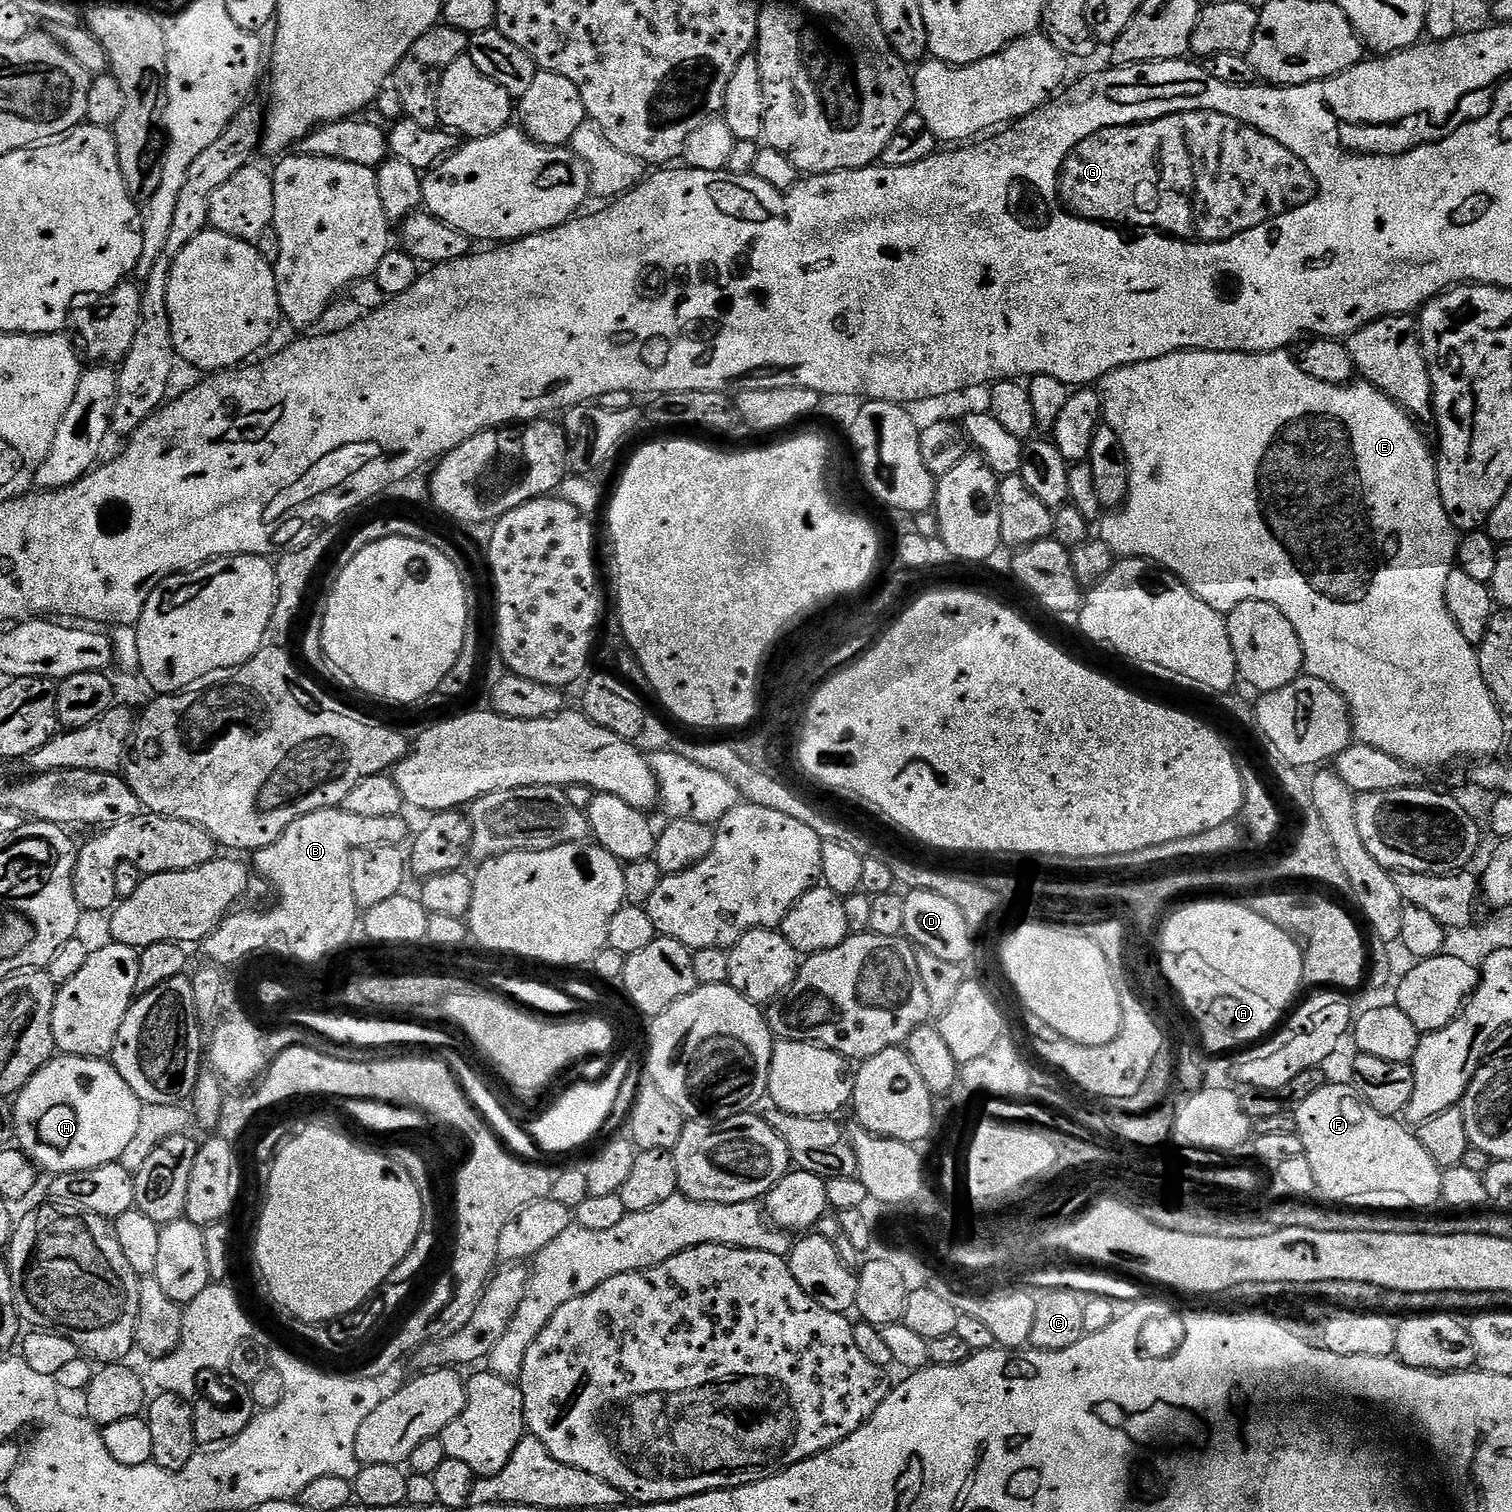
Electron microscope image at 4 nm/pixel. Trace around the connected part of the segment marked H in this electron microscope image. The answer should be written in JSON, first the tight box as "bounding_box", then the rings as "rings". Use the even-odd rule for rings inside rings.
{"bounding_box":[12,1054,142,1176],"rings":[[[60,1054],[49,1060],[45,1068],[38,1070],[38,1074],[34,1074],[34,1078],[30,1078],[27,1086],[20,1089],[18,1095],[15,1097],[12,1110],[14,1140],[20,1151],[25,1152],[36,1163],[37,1169],[44,1171],[45,1168],[48,1174],[61,1176],[74,1170],[94,1170],[94,1166],[106,1166],[107,1164],[114,1164],[119,1161],[120,1155],[124,1153],[126,1146],[134,1139],[134,1134],[138,1131],[138,1118],[140,1117],[141,1107],[142,1102],[136,1097],[134,1090],[130,1090],[130,1086],[126,1086],[122,1074],[118,1074],[118,1070],[107,1059],[91,1060],[90,1058],[82,1058],[81,1056]]]}

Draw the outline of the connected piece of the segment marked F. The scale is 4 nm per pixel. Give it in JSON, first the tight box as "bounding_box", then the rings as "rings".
{"bounding_box":[1295,1082,1443,1210],"rings":[[[1326,1082],[1318,1090],[1314,1090],[1314,1094],[1310,1094],[1310,1098],[1306,1098],[1295,1109],[1296,1118],[1295,1135],[1300,1136],[1300,1144],[1302,1147],[1302,1155],[1308,1160],[1308,1165],[1314,1170],[1314,1178],[1316,1179],[1316,1187],[1321,1193],[1325,1192],[1329,1196],[1329,1201],[1335,1202],[1340,1206],[1355,1206],[1360,1210],[1428,1210],[1431,1204],[1439,1205],[1441,1203],[1440,1191],[1442,1190],[1443,1171],[1434,1162],[1434,1158],[1430,1158],[1430,1154],[1426,1154],[1426,1150],[1422,1146],[1422,1142],[1413,1134],[1399,1119],[1384,1116],[1378,1110],[1374,1110],[1364,1097],[1356,1091],[1355,1087],[1344,1084],[1332,1084]]]}

